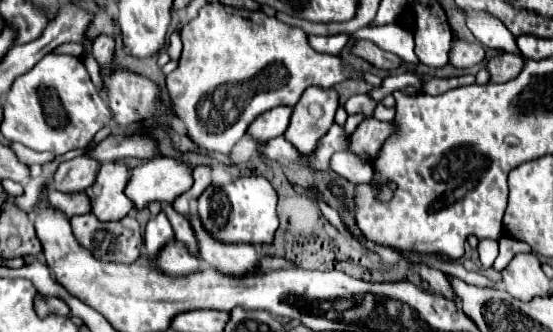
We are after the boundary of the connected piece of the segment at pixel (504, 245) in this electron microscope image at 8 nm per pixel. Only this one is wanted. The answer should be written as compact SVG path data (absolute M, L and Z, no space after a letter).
M501 237L499 239L499 257L495 259L495 263L493 263L493 267L497 269L497 271L501 271L501 269L505 269L507 265L509 265L509 261L517 255L517 253L529 253L531 249L529 249L529 245L527 243L521 243L521 241L513 241L513 239L509 239L509 237Z

